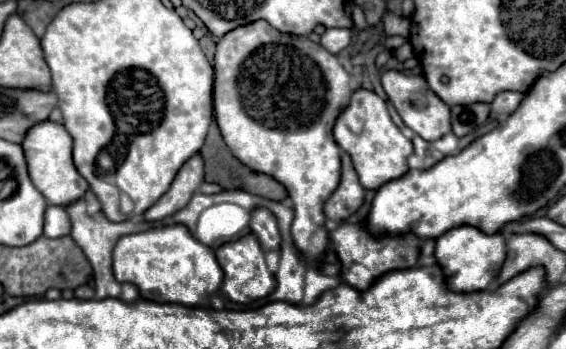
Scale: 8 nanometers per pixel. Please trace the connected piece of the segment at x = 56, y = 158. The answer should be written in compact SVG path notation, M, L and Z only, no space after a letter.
M53 121L37 123L29 129L21 145L23 145L27 167L29 167L29 177L51 205L67 207L69 203L75 203L77 199L85 195L85 191L89 189L89 183L79 175L79 171L73 165L73 157L71 157L73 139L63 125Z

